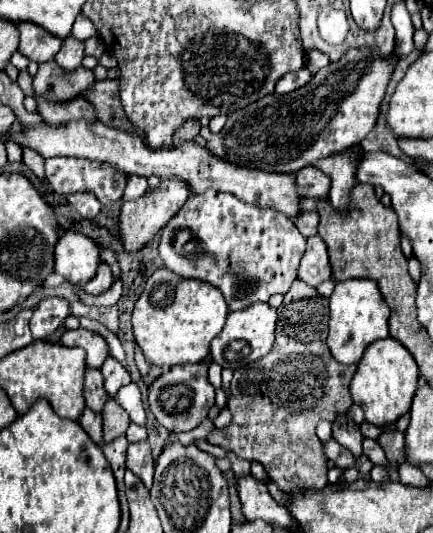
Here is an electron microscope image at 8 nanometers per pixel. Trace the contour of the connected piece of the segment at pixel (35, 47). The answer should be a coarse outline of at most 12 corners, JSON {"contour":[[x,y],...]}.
{"contour":[[16,23],[18,51],[46,63],[62,47],[34,23]]}

